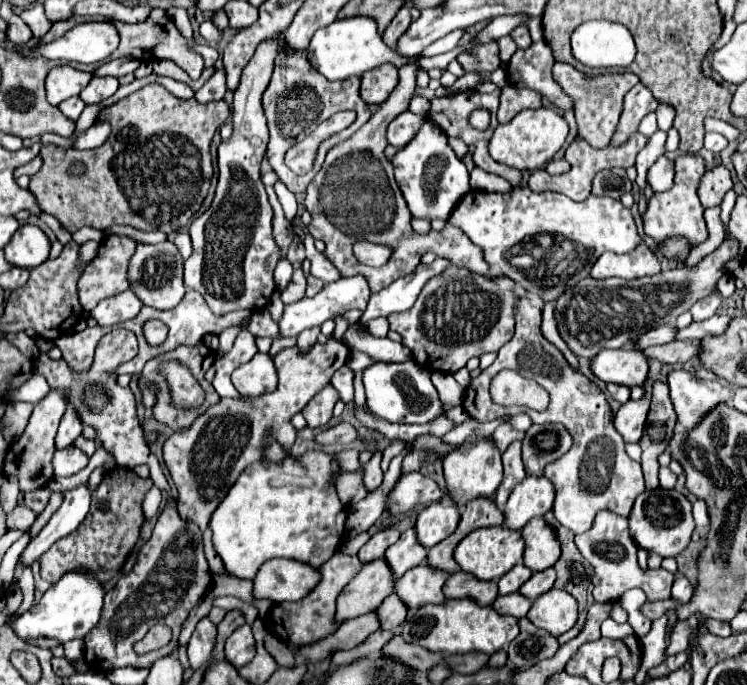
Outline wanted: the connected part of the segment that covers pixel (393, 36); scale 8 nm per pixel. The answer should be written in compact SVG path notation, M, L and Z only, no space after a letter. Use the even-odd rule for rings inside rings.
M403 6L403 8L397 12L397 16L391 20L391 24L387 26L387 30L383 32L385 44L387 44L389 48L395 48L395 46L397 46L397 38L399 38L401 34L405 34L405 30L409 28L409 24L411 24L411 14L409 14L409 10Z

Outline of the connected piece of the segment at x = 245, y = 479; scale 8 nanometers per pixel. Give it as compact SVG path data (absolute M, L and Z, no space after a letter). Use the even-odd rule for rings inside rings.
M307 450L299 458L285 458L281 462L257 462L237 478L229 494L211 516L213 544L221 556L225 570L239 578L253 578L259 566L271 558L291 558L319 568L341 546L345 534L345 506L337 498L333 480L333 458L321 450Z

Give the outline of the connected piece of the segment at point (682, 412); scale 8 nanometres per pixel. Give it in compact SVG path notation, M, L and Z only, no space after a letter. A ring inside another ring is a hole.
M685 370L669 372L669 390L677 424L683 432L693 430L693 426L705 418L705 412L713 410L713 406L731 402L731 392L727 386L717 380L701 380Z

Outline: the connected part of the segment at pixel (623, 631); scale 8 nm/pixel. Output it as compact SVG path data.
M607 618L601 624L601 634L607 638L627 638L627 636L637 636L629 624L617 624L615 620Z

